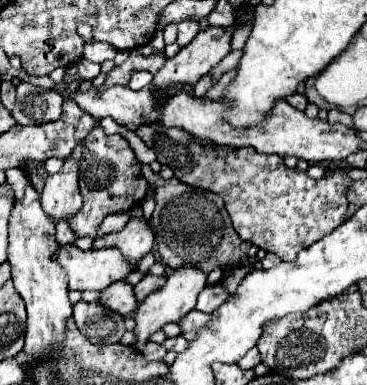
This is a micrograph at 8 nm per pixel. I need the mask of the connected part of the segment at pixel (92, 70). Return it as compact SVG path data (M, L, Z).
M81 59L78 64L78 75L83 80L93 80L100 74L100 64Z

